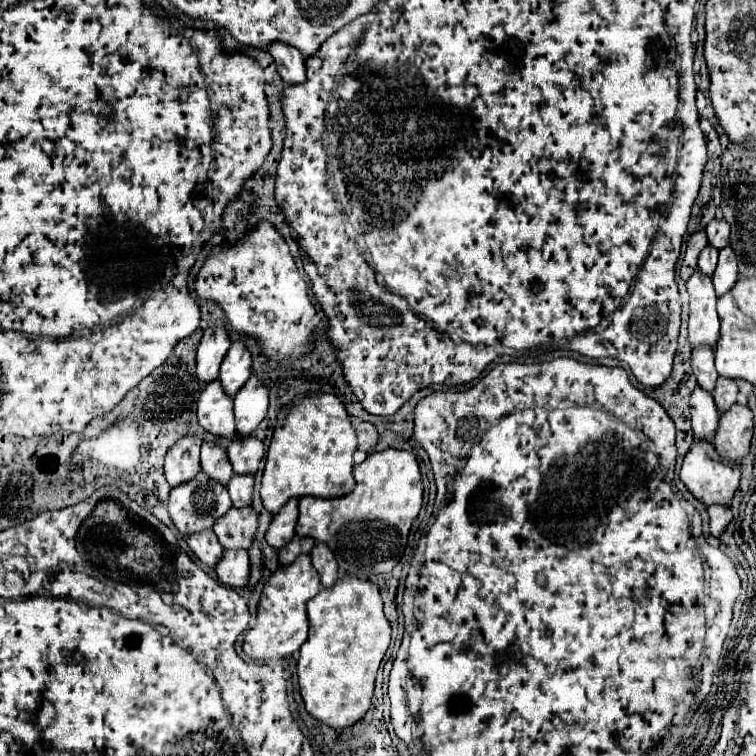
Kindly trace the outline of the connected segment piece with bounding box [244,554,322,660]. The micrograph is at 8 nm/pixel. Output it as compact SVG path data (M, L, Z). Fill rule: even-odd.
M298 556L294 564L288 568L280 568L272 574L268 584L264 586L260 604L258 604L258 618L252 630L246 632L246 654L254 660L264 658L286 658L300 650L300 646L308 638L308 618L306 618L306 602L316 596L320 590L318 572L310 564L310 556Z

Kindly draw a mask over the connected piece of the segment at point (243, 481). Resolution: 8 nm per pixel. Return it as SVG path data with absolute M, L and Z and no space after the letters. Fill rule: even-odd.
M234 474L234 478L226 486L228 492L230 492L234 508L244 508L244 506L252 504L252 486L254 486L254 478L252 476Z

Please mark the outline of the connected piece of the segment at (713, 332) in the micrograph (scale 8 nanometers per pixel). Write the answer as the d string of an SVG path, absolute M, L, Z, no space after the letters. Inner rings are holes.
M694 272L686 282L690 294L688 314L688 342L692 348L714 348L720 336L720 320L716 314L716 294L712 280L700 272Z

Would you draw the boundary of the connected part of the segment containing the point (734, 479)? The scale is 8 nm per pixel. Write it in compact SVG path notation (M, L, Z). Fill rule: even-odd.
M702 440L702 442L694 442L692 448L688 450L684 464L682 464L682 470L680 470L680 478L686 484L686 488L690 490L690 494L696 500L700 500L702 504L706 504L706 506L712 506L712 504L730 506L730 502L740 486L740 466L720 460L714 446L706 440Z

